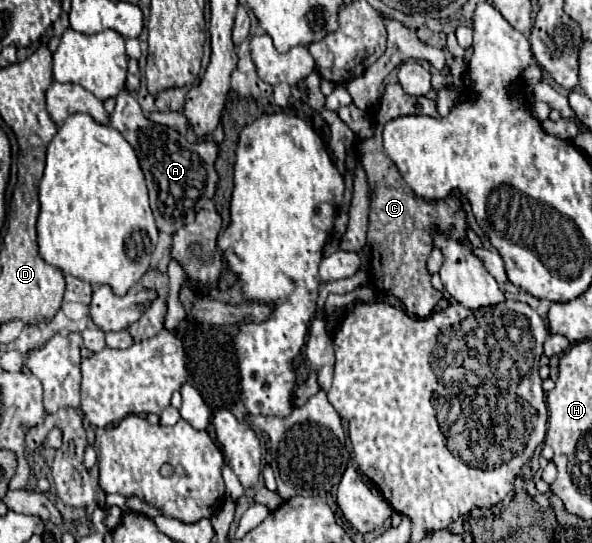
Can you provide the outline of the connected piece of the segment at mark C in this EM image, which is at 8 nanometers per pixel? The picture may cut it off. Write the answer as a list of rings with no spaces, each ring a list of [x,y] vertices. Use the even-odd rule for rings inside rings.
[[[398,83],[386,85],[384,95],[380,97],[380,103],[372,113],[374,135],[368,139],[358,139],[358,143],[356,143],[360,163],[366,171],[368,185],[370,185],[368,245],[372,247],[372,269],[370,269],[370,279],[366,285],[360,285],[358,289],[350,291],[346,295],[330,293],[325,304],[328,309],[332,309],[332,307],[344,309],[359,301],[372,301],[376,289],[382,289],[388,295],[398,297],[404,303],[408,313],[424,319],[432,313],[436,303],[442,299],[442,293],[432,287],[430,273],[426,269],[426,259],[428,259],[430,251],[434,249],[430,229],[436,227],[440,233],[446,233],[450,239],[462,241],[462,239],[466,239],[468,219],[466,219],[466,213],[464,213],[458,197],[454,197],[454,195],[448,195],[442,201],[426,201],[422,197],[416,197],[416,193],[404,183],[396,165],[390,161],[390,157],[386,157],[384,147],[382,147],[382,129],[394,117],[408,115],[408,113],[438,117],[436,101],[428,99],[428,97],[412,97]]]

